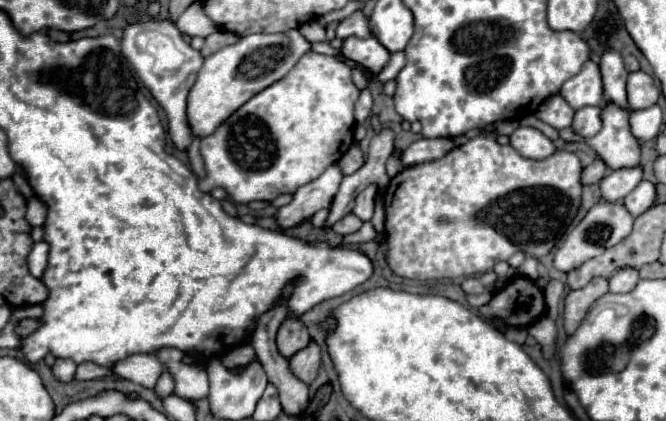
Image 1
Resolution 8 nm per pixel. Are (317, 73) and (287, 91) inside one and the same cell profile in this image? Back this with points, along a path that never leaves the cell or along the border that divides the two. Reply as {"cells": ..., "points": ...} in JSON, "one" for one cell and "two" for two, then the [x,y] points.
{"cells":"one","points":[[295,97]]}

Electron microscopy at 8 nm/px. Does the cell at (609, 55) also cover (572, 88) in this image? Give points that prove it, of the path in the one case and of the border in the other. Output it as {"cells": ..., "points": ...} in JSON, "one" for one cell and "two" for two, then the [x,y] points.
{"cells":"two","points":[[599,65],[604,87],[605,103]]}

